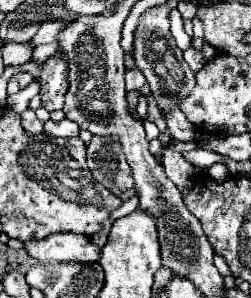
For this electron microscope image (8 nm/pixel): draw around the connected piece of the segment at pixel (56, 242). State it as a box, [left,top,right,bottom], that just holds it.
[24,233,100,263]

